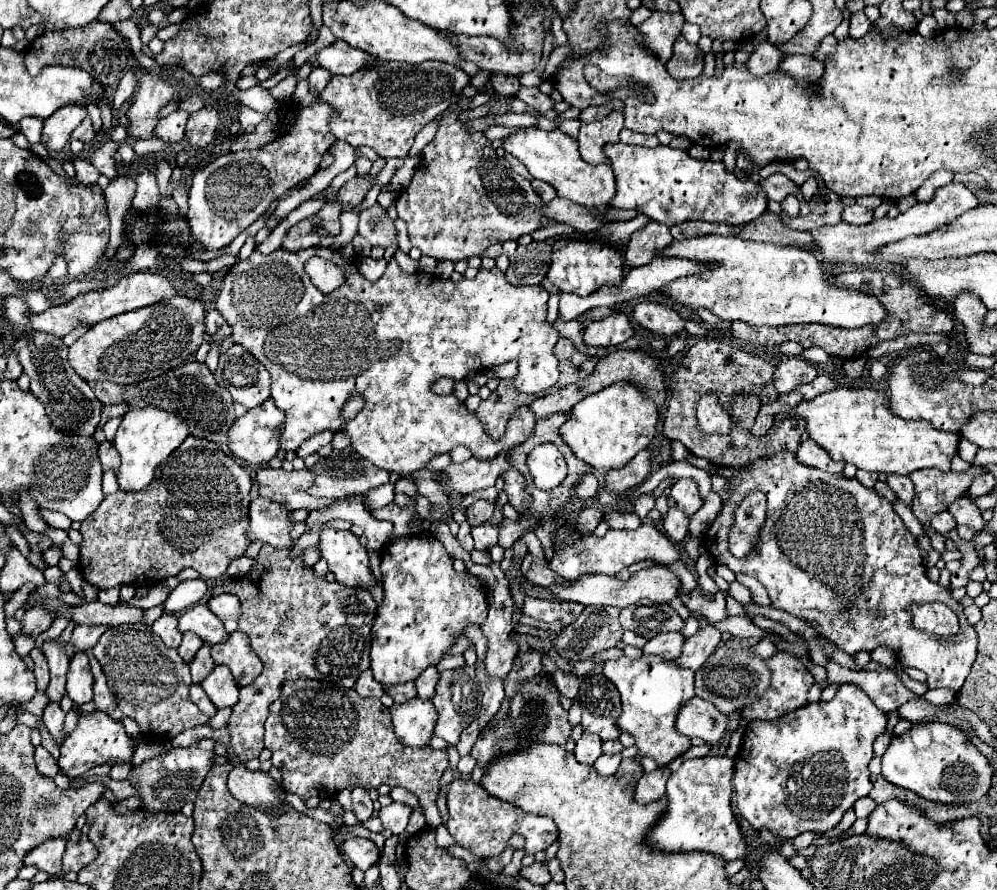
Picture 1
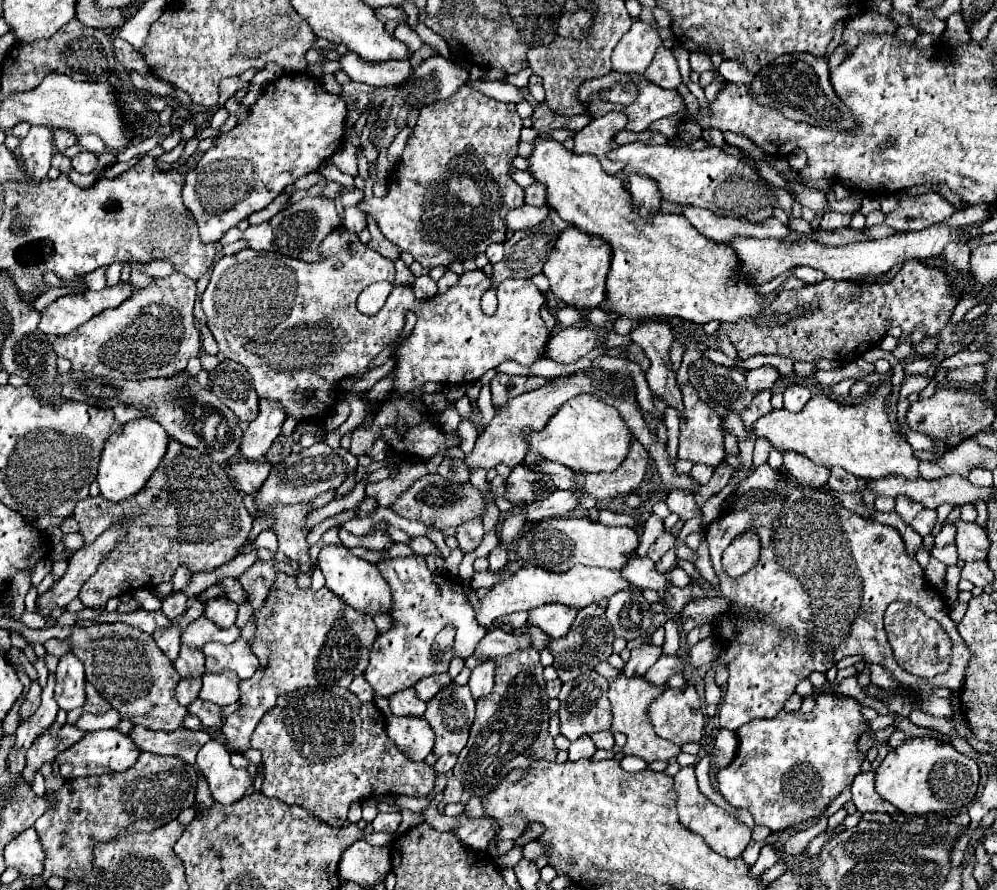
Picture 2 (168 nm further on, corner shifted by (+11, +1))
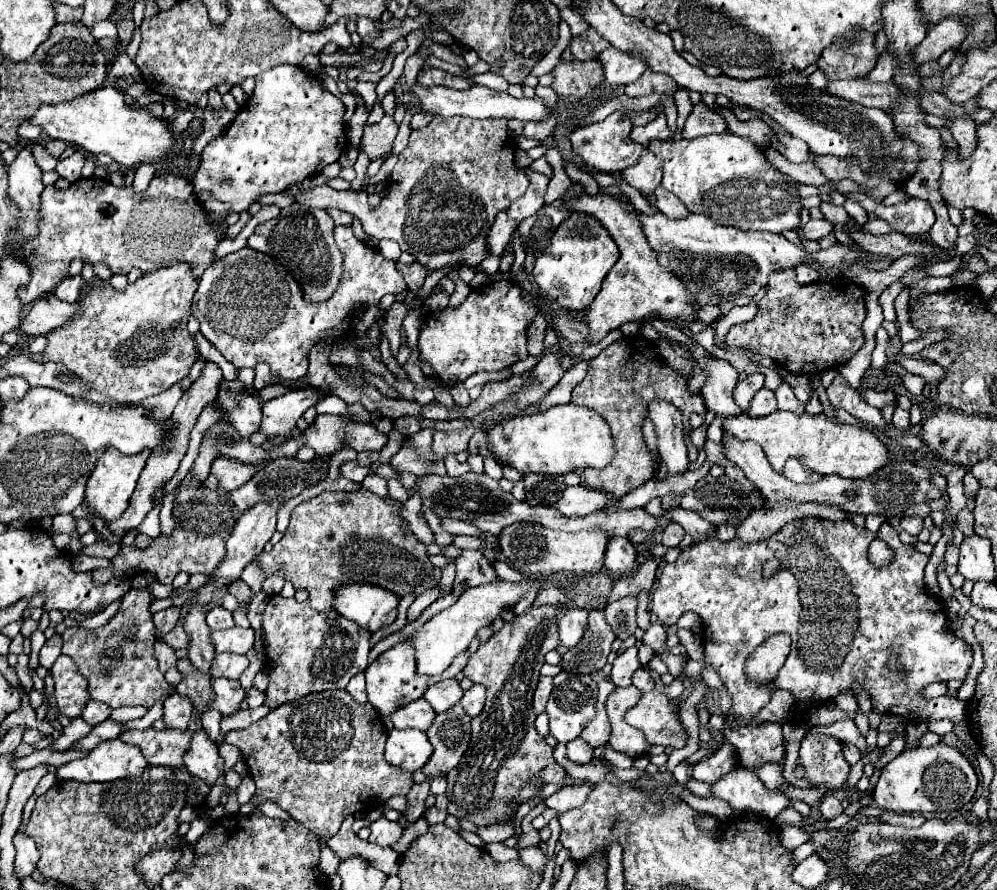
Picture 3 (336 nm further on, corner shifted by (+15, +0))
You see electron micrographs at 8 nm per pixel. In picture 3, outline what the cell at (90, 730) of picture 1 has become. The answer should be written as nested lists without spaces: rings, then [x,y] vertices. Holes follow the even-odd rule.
[[[120,739],[104,741],[96,749],[92,749],[86,757],[60,765],[56,771],[58,779],[74,779],[82,783],[92,781],[114,781],[124,777],[140,775],[148,767],[148,761],[136,749],[136,745],[128,745]]]

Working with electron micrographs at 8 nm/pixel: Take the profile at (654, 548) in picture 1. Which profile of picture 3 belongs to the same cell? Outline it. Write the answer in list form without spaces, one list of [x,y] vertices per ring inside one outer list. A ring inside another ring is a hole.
[[[526,521],[526,523],[514,523],[510,527],[504,527],[500,533],[500,547],[502,553],[508,557],[510,565],[516,571],[520,571],[524,577],[538,575],[538,573],[552,575],[560,571],[572,571],[584,575],[584,573],[600,573],[604,569],[604,553],[610,537],[612,535],[604,533],[602,529],[566,533],[566,531],[554,531],[544,525]]]

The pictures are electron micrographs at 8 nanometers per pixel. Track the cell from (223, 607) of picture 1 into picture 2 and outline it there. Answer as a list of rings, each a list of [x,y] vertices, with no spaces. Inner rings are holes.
[[[226,596],[208,600],[208,604],[204,604],[204,616],[222,628],[232,626],[236,622],[236,614],[238,614],[238,604],[234,604]]]

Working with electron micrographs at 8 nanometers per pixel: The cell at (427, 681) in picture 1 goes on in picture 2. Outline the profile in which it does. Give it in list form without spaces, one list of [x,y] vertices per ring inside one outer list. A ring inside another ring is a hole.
[[[440,674],[440,676],[428,676],[428,678],[424,678],[424,680],[420,680],[420,684],[416,684],[416,694],[424,700],[424,702],[428,702],[428,700],[432,700],[444,686],[448,686],[452,682],[452,678],[448,676],[448,674]]]

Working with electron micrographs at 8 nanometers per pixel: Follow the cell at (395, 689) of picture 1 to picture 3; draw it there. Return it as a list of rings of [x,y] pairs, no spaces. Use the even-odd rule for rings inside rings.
[[[426,699],[420,701],[412,701],[400,709],[396,709],[396,713],[390,715],[392,723],[396,729],[420,729],[426,731],[430,727],[430,723],[434,721],[434,709],[428,705]]]

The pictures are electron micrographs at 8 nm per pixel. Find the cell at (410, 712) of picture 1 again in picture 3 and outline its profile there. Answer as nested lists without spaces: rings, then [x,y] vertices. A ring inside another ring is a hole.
[[[390,729],[386,741],[386,759],[406,771],[416,771],[432,755],[432,745],[426,733],[418,729]]]

